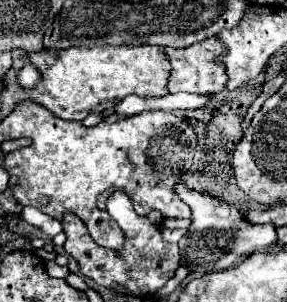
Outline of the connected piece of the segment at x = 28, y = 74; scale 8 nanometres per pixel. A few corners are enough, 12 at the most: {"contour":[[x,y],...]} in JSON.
{"contour":[[22,52],[24,68],[20,70],[20,84],[30,88],[40,80],[40,72],[28,64],[26,52]]}

